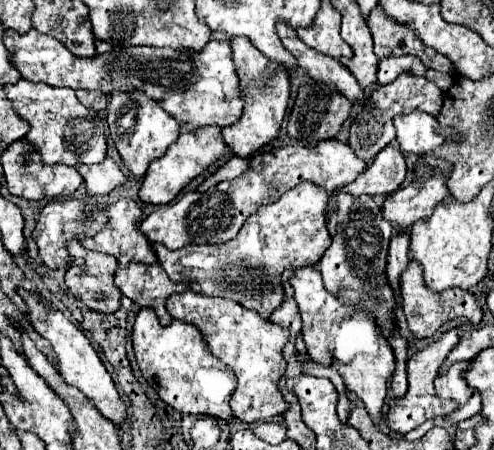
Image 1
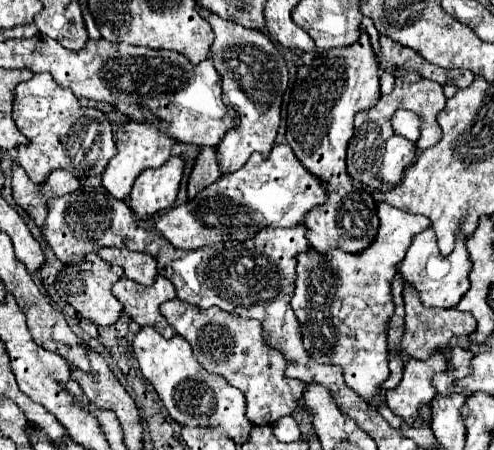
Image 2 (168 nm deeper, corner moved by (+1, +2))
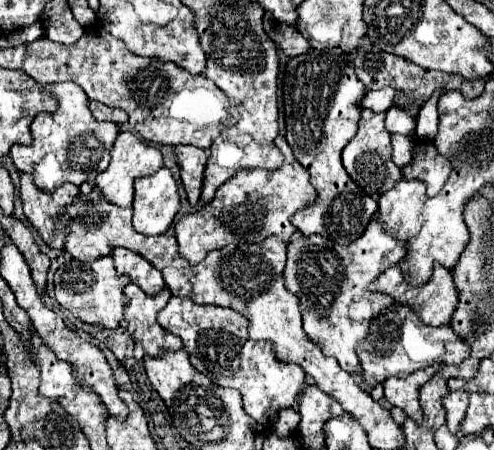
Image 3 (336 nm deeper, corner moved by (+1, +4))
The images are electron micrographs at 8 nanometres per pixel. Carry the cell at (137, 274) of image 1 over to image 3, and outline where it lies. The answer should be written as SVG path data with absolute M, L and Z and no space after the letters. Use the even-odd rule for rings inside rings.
M127 284L123 288L123 294L129 300L125 304L127 330L129 330L133 340L141 340L143 342L145 354L159 356L159 352L163 352L163 350L179 350L183 346L179 336L169 334L155 320L157 312L171 298L171 290L169 288L163 288L157 294L147 294L139 286Z

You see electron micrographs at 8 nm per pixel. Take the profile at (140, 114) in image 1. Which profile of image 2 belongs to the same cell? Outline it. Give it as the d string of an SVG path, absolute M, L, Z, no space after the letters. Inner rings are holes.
M127 122L121 124L117 134L115 134L115 142L117 142L117 154L109 160L103 176L101 176L101 184L107 188L107 192L119 200L127 200L131 186L135 182L135 178L145 170L145 168L159 168L169 156L171 156L171 148L173 148L173 140L163 136L161 132L161 124L139 124L139 122Z

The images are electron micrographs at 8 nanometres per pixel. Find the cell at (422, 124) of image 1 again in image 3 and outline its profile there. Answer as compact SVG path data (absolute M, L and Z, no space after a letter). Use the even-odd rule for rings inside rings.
M389 108L387 110L387 120L385 120L385 126L391 134L407 134L407 136L413 136L415 134L415 118L401 110L401 108Z

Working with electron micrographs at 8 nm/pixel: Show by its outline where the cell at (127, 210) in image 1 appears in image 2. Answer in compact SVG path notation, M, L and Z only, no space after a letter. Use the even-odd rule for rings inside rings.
M101 248L97 252L105 262L117 264L125 270L125 276L135 280L137 284L151 286L157 276L157 260L149 254L131 252L125 248Z

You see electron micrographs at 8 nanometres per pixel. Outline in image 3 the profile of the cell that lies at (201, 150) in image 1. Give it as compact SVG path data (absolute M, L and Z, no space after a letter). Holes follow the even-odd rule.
M163 166L151 176L135 178L133 228L143 234L163 234L179 212L179 192L171 170Z

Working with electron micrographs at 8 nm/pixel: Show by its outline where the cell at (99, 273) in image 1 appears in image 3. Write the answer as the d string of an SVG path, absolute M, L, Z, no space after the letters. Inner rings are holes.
M103 256L91 264L67 260L55 272L55 300L81 322L99 324L103 328L117 328L123 320L123 306L127 302L123 296L123 286L127 284L129 278L115 270L111 256Z

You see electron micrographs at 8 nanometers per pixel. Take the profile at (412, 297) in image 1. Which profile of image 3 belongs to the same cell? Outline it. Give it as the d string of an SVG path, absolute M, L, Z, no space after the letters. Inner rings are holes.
M397 304L385 312L381 312L371 322L369 338L365 338L363 346L359 346L359 356L363 364L363 380L373 388L379 382L385 382L389 376L405 378L407 374L427 368L433 362L439 364L459 364L471 352L469 344L451 328L445 326L427 326L419 320L415 310L409 306Z

